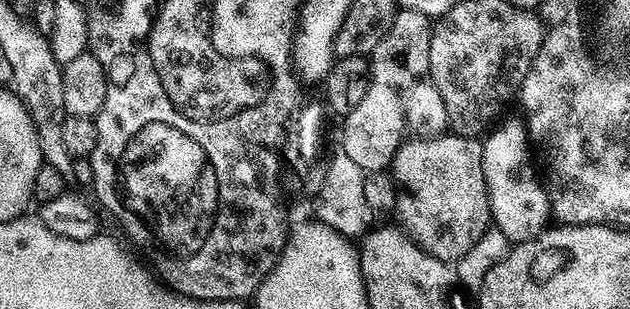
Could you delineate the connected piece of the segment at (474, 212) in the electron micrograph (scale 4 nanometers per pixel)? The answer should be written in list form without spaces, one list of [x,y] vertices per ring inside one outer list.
[[[440,135],[438,137],[421,137],[414,141],[406,141],[397,151],[397,155],[391,160],[389,166],[390,172],[395,178],[395,184],[399,186],[401,192],[399,194],[399,203],[397,206],[398,224],[404,233],[425,250],[429,255],[433,255],[437,259],[448,263],[454,263],[465,255],[465,251],[469,251],[469,247],[473,247],[473,243],[477,243],[477,239],[481,239],[481,235],[485,235],[485,231],[492,228],[491,220],[491,203],[487,194],[487,183],[485,181],[485,171],[483,170],[483,141],[474,137],[456,137],[454,135]]]

